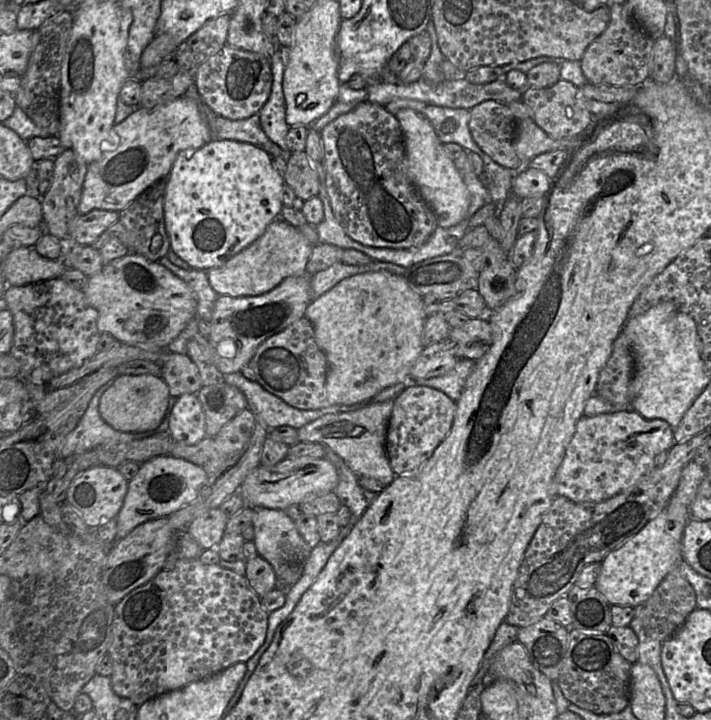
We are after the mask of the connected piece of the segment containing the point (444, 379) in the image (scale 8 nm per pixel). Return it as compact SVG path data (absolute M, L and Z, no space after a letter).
M459 359L447 374L429 379L416 379L417 386L427 386L442 391L457 402L464 390L466 380L473 370L475 361Z

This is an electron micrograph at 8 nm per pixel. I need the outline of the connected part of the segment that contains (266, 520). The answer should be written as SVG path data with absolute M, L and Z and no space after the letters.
M255 508L252 526L255 531L253 542L258 555L270 563L277 580L282 585L291 588L301 577L304 564L312 549L299 534L294 521L283 510Z

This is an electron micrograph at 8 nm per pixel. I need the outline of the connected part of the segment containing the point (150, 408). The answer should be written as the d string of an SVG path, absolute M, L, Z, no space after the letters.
M150 374L119 375L108 382L109 388L100 398L101 417L121 432L145 432L155 429L162 422L169 404L170 392L166 382Z

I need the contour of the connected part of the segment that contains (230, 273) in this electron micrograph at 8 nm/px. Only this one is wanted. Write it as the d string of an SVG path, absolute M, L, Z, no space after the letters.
M281 216L274 219L265 232L249 246L220 267L207 270L211 287L218 295L232 297L258 296L269 292L284 279L306 273L312 245L299 229Z

